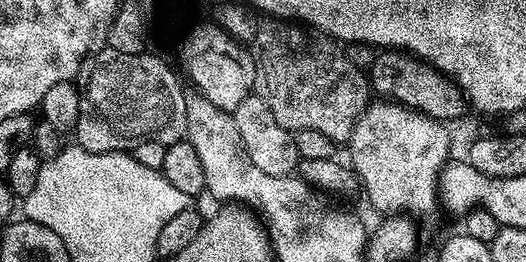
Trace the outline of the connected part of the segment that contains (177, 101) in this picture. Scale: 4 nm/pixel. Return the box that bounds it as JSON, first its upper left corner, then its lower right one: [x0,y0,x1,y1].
[74,46,187,152]

